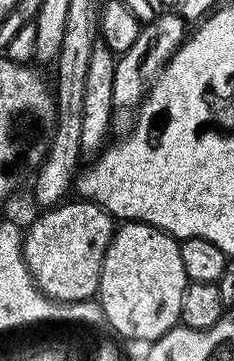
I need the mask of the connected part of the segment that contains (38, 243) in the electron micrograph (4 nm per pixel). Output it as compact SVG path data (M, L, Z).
M86 200L64 201L62 204L47 208L31 227L26 227L23 235L23 259L31 273L31 279L46 298L53 302L66 304L69 302L86 302L94 299L99 292L101 264L105 260L105 252L111 243L117 226L110 214L95 202Z

